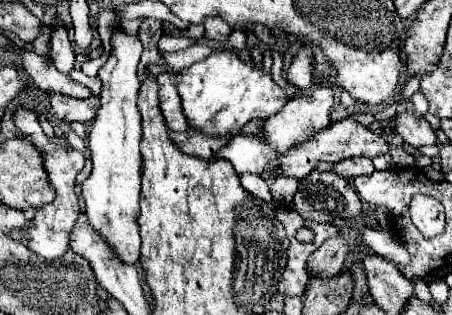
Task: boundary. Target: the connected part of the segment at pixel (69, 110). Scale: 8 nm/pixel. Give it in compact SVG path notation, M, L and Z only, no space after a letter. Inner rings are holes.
M54 93L50 101L54 101L54 115L56 121L60 123L72 123L72 121L90 123L94 121L94 115L98 111L98 95L90 95L86 99L74 99L62 93Z

